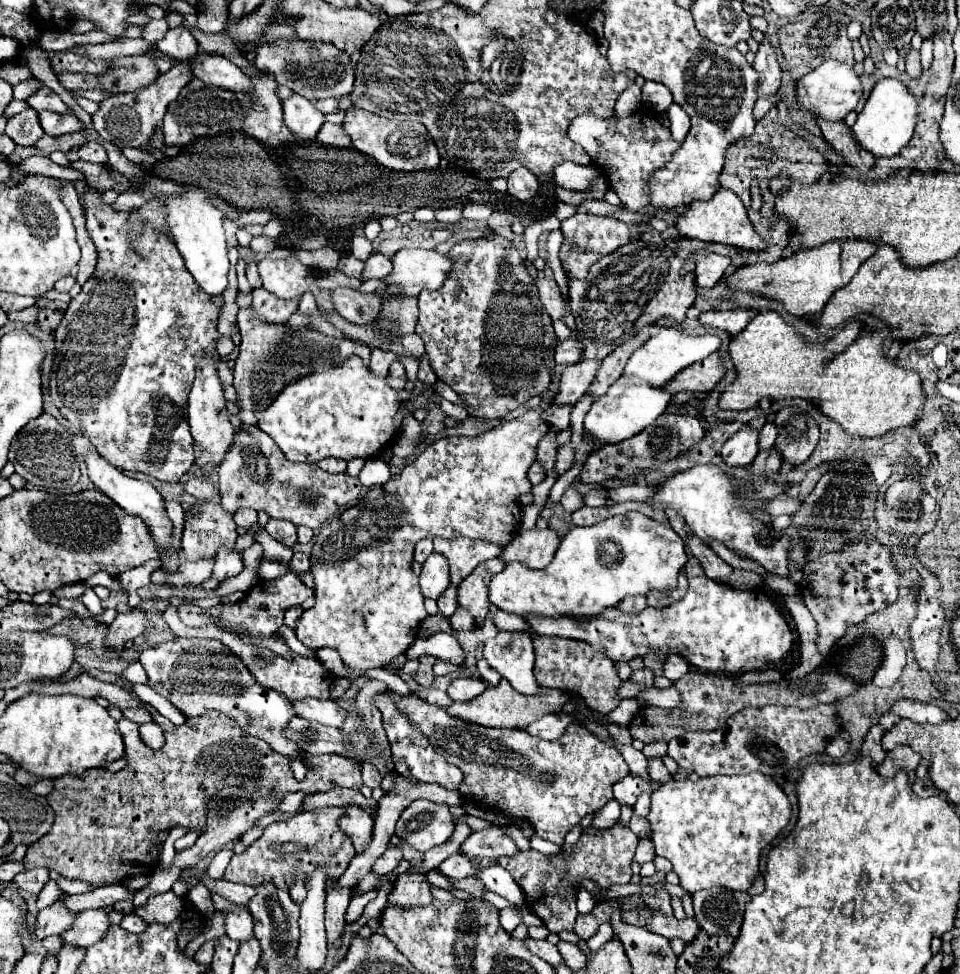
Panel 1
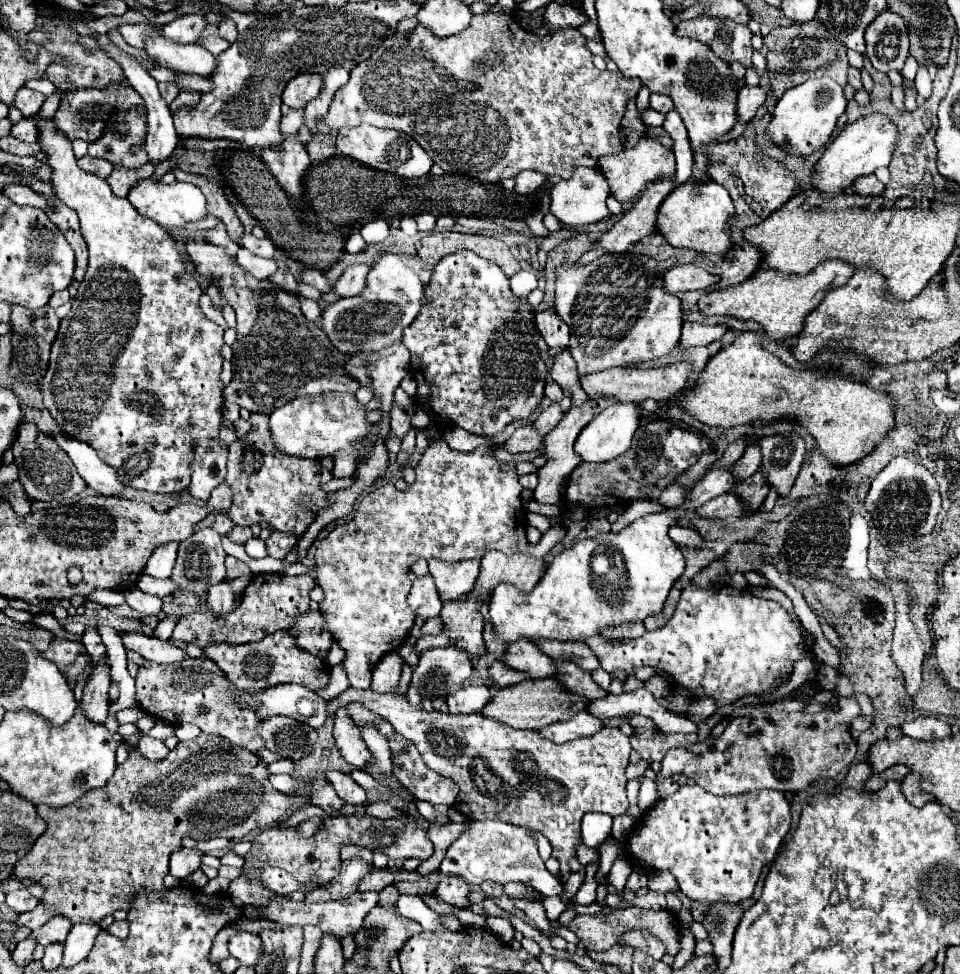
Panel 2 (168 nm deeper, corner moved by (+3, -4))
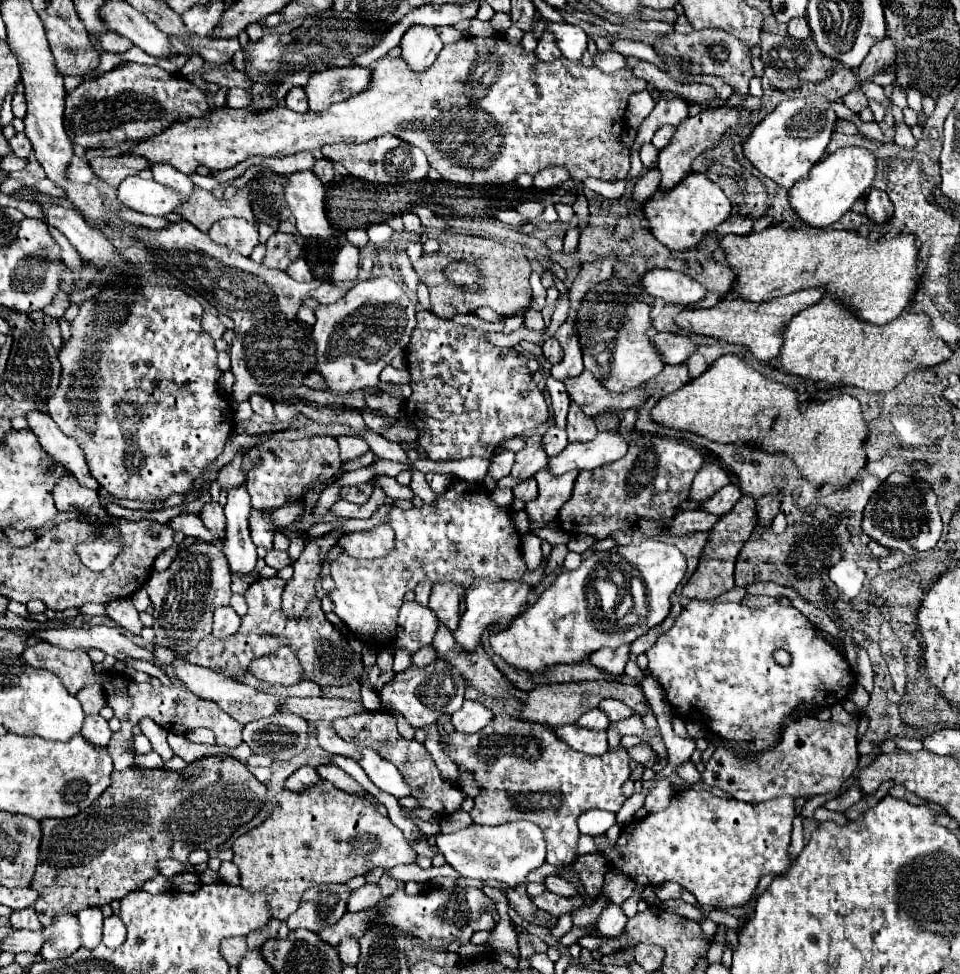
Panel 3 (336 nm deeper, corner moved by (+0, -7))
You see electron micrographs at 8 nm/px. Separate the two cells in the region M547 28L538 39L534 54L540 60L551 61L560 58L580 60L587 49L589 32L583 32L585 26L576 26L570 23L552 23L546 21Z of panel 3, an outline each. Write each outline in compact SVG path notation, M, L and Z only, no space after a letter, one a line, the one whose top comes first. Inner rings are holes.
M546 21L547 28L551 28L557 46L562 52L562 56L571 60L580 60L584 51L587 49L589 32L583 32L585 26L576 26L570 23L552 23Z
M551 28L543 32L538 42L537 48L535 48L533 53L540 57L540 60L551 61L561 57L562 52L559 50L559 46L557 46L557 39Z

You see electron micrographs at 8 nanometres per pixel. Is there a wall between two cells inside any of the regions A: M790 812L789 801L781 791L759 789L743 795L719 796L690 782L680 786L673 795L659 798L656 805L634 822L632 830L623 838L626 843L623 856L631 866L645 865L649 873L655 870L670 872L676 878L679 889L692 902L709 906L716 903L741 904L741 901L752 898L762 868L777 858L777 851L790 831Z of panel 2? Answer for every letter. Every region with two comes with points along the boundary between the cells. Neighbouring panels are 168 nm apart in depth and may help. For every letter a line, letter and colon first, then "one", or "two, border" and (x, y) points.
A: one

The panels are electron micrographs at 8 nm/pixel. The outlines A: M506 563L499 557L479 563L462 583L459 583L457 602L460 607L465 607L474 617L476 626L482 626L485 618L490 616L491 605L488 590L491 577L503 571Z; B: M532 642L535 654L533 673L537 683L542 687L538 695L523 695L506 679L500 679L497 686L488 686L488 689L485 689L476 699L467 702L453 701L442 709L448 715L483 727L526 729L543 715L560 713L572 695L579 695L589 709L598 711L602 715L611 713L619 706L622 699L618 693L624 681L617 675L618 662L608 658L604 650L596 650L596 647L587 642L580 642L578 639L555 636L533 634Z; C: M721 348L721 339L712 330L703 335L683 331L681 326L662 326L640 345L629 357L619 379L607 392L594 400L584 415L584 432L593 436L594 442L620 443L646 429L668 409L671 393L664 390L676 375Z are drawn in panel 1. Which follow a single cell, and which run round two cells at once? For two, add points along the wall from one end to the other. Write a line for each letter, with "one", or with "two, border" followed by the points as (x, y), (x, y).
A: one
B: two, border (542, 688), (559, 688), (569, 696)
C: one

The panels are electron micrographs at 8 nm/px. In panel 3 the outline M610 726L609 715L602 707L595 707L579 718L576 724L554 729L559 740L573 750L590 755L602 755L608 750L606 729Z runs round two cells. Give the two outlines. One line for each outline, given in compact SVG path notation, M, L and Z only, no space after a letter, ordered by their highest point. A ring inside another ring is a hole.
M595 707L579 718L576 723L582 728L590 728L592 730L606 730L610 726L609 715L606 711L602 710L602 707Z
M567 724L554 729L559 740L573 750L590 755L602 755L608 750L606 730L582 728L577 724Z

